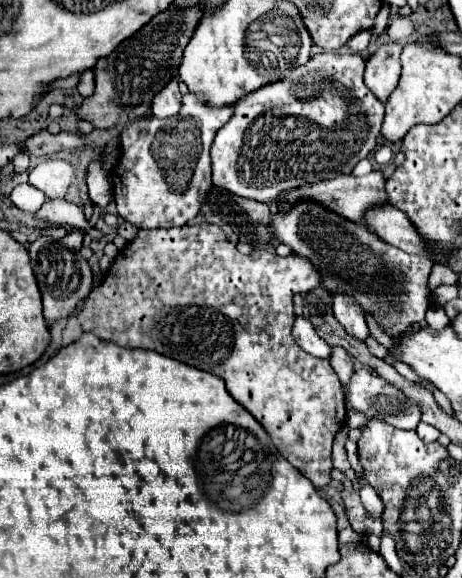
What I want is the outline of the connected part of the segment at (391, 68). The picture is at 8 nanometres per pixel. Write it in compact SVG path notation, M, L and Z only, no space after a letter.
M397 42L381 44L367 62L365 84L381 102L385 102L389 98L389 94L395 90L395 86L399 82L401 50L403 50L403 46Z

